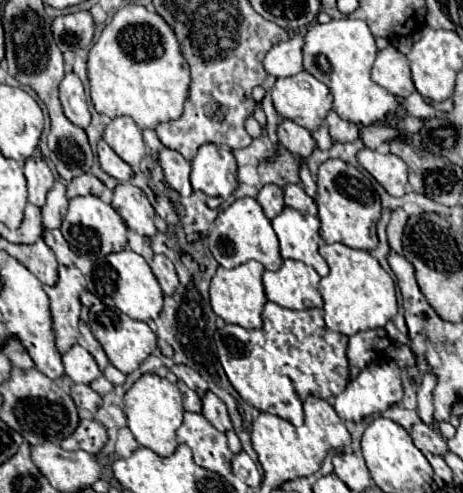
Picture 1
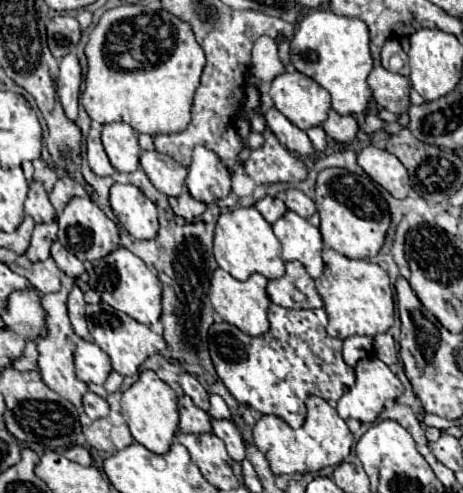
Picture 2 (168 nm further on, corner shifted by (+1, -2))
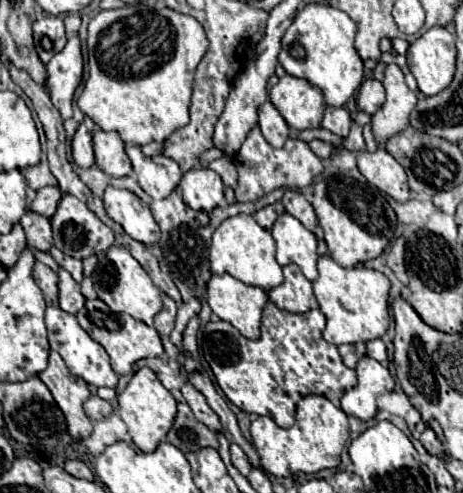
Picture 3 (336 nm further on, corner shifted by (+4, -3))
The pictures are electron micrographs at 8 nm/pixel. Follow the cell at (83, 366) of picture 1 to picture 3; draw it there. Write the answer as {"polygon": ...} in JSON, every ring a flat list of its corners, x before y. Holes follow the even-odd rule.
{"polygon":[[49,305,47,311,45,311,45,325,47,325,47,331,49,331,49,345,53,351,57,351,67,369,71,371,71,375,75,377,81,377,85,379,89,385,95,385,95,387,117,387,117,375,115,371,111,369,111,363,109,363,109,355,103,351,103,347,99,347,99,343,95,343,87,331,83,331,83,327,77,323,77,317,63,311,59,305]]}

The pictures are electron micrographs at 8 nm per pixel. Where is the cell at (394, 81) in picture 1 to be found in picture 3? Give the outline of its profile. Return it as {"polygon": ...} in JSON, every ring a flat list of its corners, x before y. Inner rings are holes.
{"polygon":[[367,79,367,81,363,81,363,85,359,87,357,107,359,107,361,111,365,111,367,115,373,115,373,113,383,105,383,99,385,99,385,91,383,91,381,81]]}

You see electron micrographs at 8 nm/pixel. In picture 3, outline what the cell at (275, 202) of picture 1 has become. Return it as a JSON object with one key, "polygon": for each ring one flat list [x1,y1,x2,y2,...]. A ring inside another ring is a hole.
{"polygon":[[275,203,275,205,271,205,271,207,259,209,259,211,253,215,253,219,255,219,261,227,271,229,273,223,275,223,275,219,277,219,281,213,283,213,283,205,281,205,281,203]]}

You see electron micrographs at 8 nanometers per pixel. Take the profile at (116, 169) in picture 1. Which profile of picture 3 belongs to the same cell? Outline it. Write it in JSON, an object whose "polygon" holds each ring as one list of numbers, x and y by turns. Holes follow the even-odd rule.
{"polygon":[[85,117,81,121,81,125,77,127,73,141,71,141,71,157,73,163,79,167,91,167,95,165,95,155,93,155,93,147,91,147,91,133,93,133,93,121,89,117]]}

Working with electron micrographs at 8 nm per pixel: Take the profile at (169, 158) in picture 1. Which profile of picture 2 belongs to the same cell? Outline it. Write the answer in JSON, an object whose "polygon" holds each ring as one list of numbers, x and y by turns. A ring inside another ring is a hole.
{"polygon":[[156,150,142,152,140,166,150,178,150,182,166,196,180,196,186,180,186,168,178,164,168,154,160,154]]}

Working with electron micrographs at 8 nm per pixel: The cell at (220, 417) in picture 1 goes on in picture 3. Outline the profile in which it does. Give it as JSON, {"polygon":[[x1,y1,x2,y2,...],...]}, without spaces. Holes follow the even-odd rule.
{"polygon":[[231,445,231,447,229,447,229,451,231,451,231,463,239,469,239,473,241,473,241,475,245,475,245,477,247,477,247,475,249,475,249,471,253,469,253,465,249,463,247,455,243,453,243,449,239,449,237,445]]}

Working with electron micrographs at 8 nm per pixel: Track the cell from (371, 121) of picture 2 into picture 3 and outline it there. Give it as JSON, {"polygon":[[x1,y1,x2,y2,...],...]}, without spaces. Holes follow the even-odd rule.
{"polygon":[[355,123,351,125,351,131,349,131,347,137,343,137,341,147,347,149,347,151,363,151,365,149,365,141,363,141,359,125,355,125]]}

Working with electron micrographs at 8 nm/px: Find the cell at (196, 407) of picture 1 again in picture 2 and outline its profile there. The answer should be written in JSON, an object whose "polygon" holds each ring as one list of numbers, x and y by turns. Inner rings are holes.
{"polygon":[[180,396,178,398,178,410,180,410,180,430,182,432,210,432,210,416,194,406,190,396]]}

